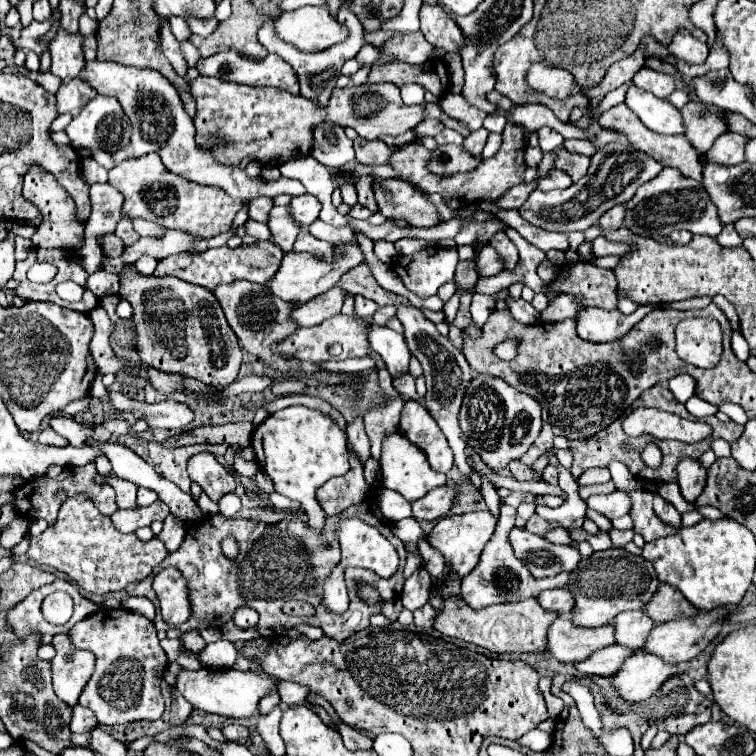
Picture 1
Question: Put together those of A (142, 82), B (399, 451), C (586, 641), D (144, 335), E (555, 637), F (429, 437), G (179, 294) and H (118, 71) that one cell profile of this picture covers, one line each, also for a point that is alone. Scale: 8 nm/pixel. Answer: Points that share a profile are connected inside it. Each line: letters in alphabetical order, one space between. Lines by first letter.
A H
B
C E
D G
F

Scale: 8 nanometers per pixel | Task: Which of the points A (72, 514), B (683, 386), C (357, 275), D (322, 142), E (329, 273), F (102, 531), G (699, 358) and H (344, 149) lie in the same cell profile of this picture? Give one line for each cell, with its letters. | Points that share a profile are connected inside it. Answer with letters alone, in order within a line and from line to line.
A F
B
C
D H
E
G

